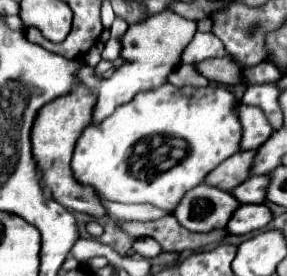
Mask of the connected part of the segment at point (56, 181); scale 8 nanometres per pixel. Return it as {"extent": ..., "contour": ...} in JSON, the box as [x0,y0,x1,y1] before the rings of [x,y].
{"extent":[30,85,106,217],"contour":[[[82,85],[76,87],[72,93],[54,99],[52,103],[44,105],[38,115],[36,121],[32,125],[30,131],[30,141],[32,141],[32,157],[36,161],[38,167],[38,175],[44,183],[46,189],[50,189],[52,197],[62,203],[64,207],[70,207],[74,211],[82,211],[94,217],[102,217],[106,211],[100,205],[100,199],[96,197],[96,193],[90,187],[80,185],[70,171],[70,157],[74,151],[74,143],[80,137],[82,129],[90,125],[90,117],[92,117],[92,105],[94,105],[94,95],[90,95],[90,91]]]}

